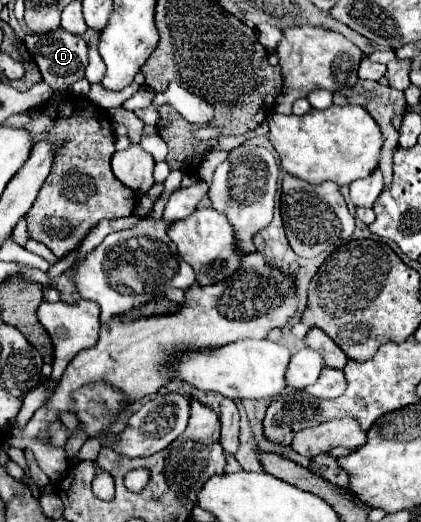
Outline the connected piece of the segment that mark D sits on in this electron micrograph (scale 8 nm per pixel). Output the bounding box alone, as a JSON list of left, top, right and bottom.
[23,28,89,90]

